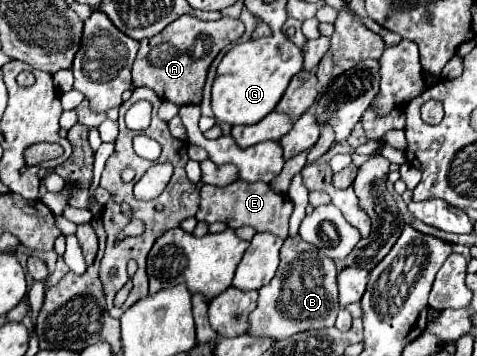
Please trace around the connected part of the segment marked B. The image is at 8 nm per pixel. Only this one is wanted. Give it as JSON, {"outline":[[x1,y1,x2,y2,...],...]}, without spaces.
{"outline":[[299,235,287,237,281,247,281,263,277,269,277,275,271,279,269,285,259,289,259,303,257,309,251,313,251,327,247,333,261,335,261,337,273,337,273,339,285,339,295,333,307,331,307,329,325,329,335,325,335,317,339,313,339,301,337,301,337,269,333,259,325,257,315,245,305,243]]}

